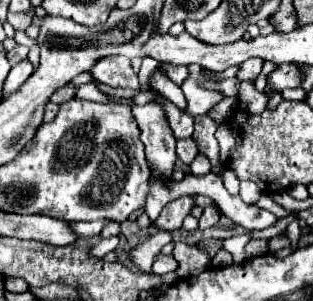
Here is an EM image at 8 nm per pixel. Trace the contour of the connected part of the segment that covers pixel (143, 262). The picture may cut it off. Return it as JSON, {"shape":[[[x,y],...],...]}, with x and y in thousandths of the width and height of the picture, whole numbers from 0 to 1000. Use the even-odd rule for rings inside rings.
{"shape":[[[492,771],[473,797],[415,824],[415,870],[454,904],[486,904],[492,857],[511,844],[524,811],[537,804],[550,804],[543,771]]]}

